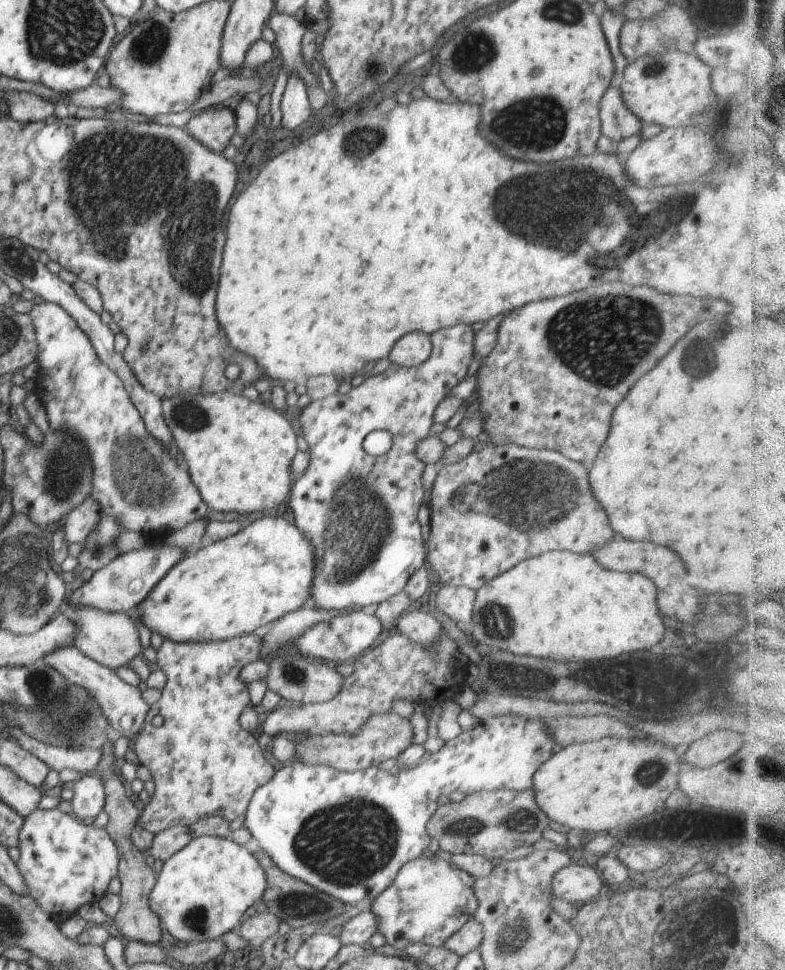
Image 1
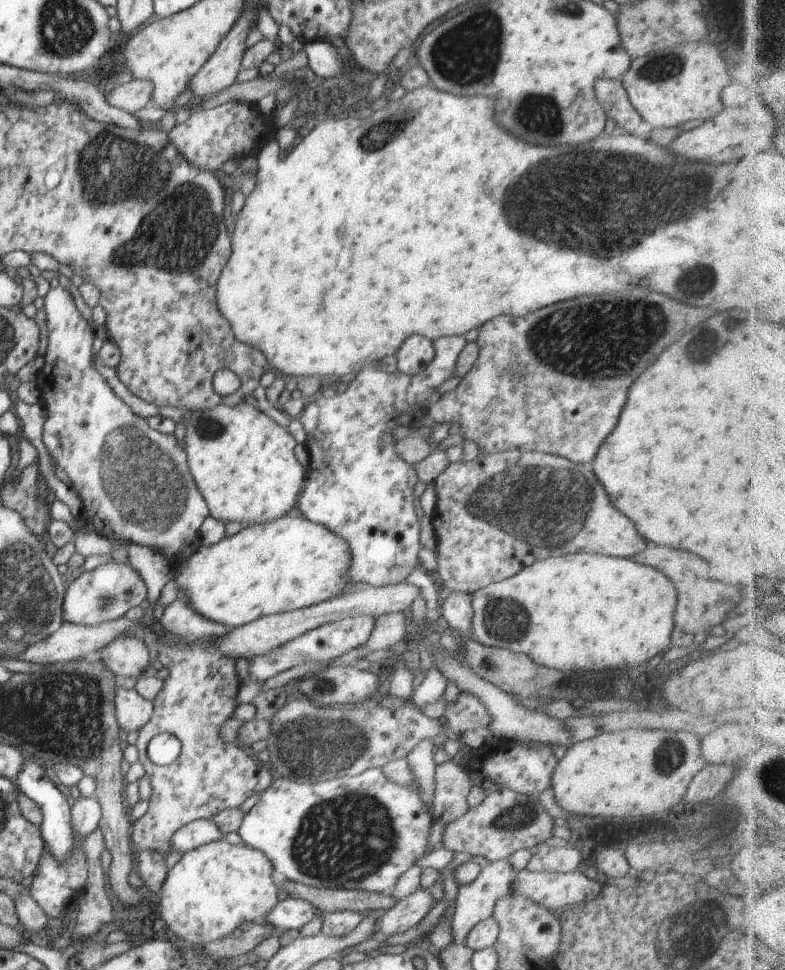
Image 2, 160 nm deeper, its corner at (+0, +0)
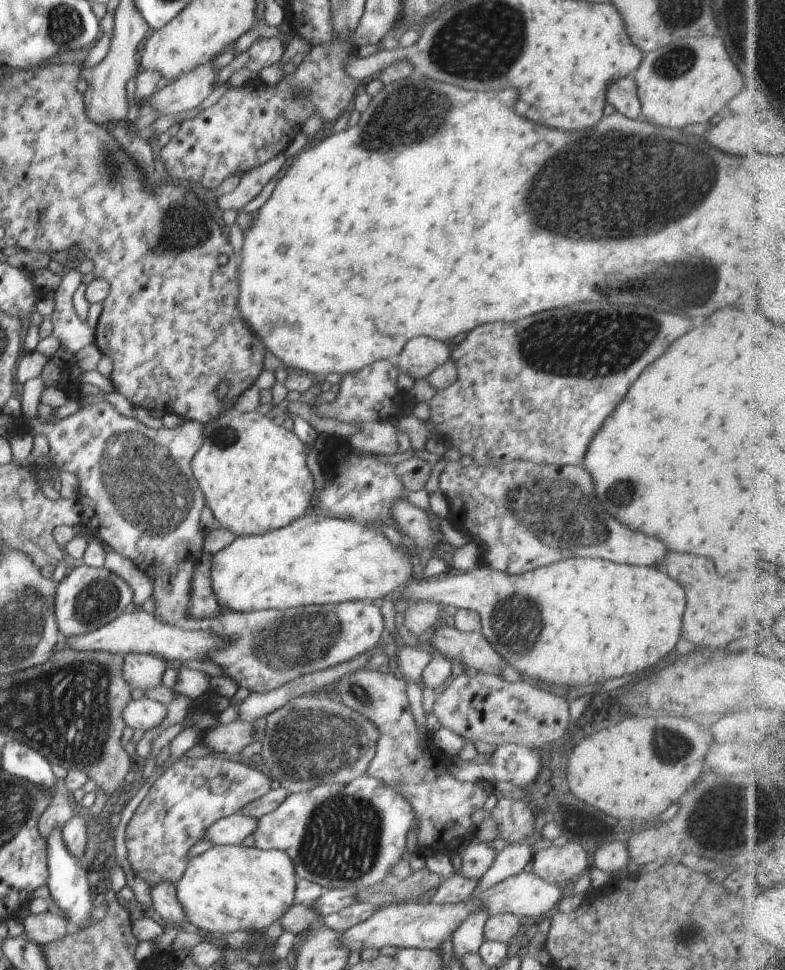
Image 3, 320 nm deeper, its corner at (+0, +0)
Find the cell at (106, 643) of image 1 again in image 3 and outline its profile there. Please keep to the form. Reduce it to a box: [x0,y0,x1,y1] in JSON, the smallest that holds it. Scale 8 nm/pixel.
[123,653,166,691]

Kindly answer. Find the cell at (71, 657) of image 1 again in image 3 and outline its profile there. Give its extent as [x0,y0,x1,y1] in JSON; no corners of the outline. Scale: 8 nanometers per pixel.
[123,697,168,730]

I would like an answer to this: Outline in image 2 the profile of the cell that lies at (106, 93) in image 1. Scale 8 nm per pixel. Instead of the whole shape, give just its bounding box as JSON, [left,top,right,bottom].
[106,79,154,115]

